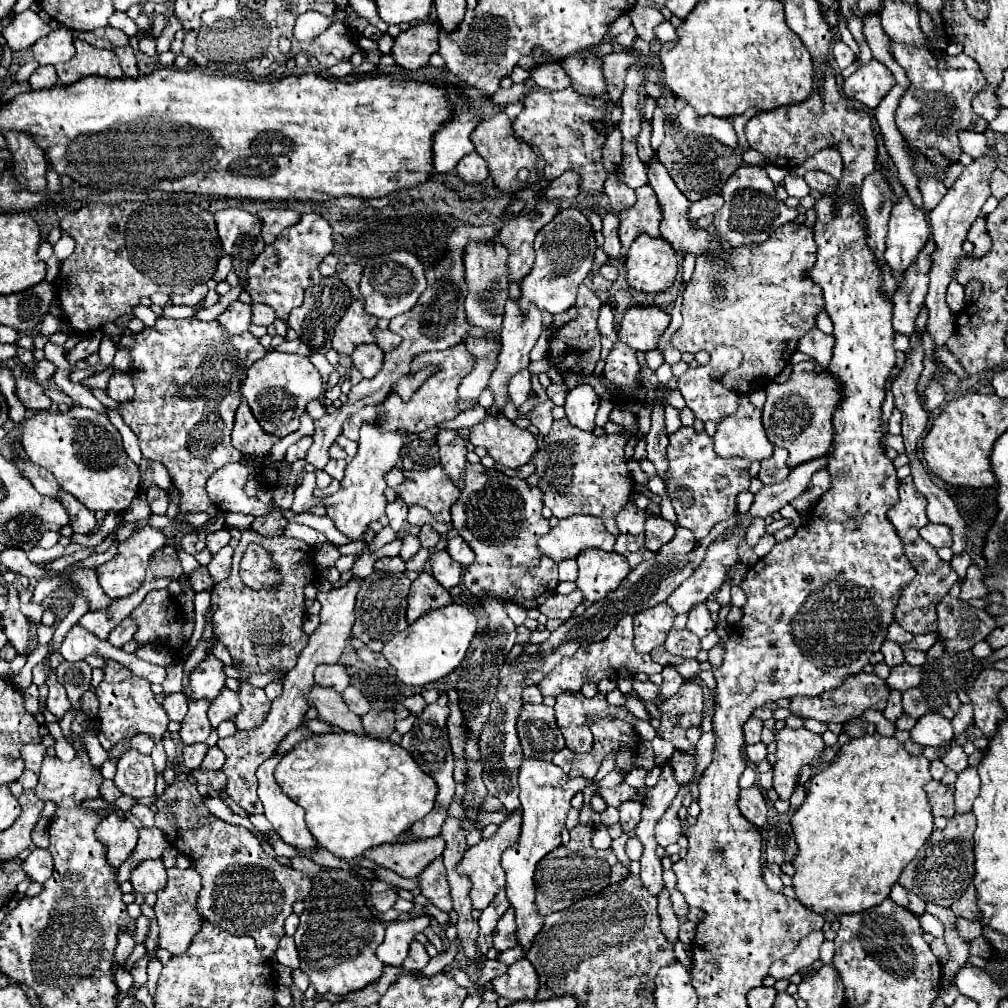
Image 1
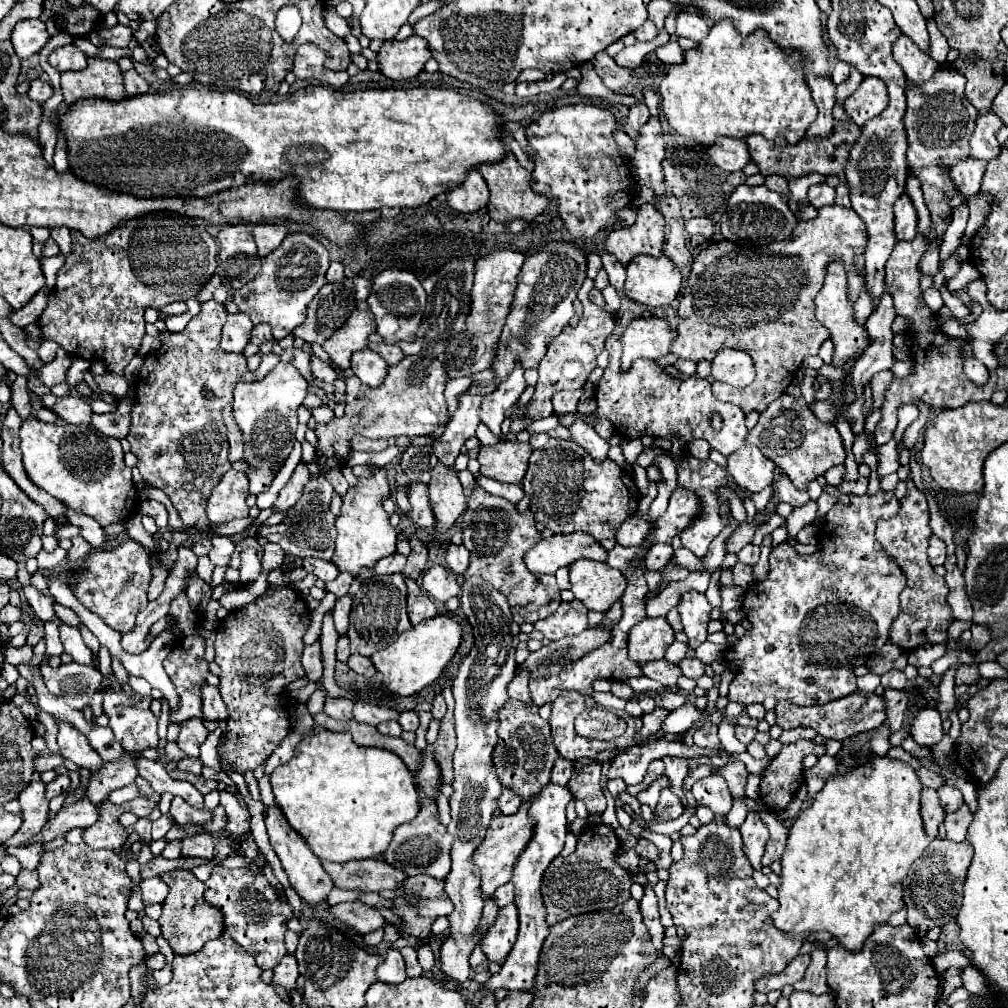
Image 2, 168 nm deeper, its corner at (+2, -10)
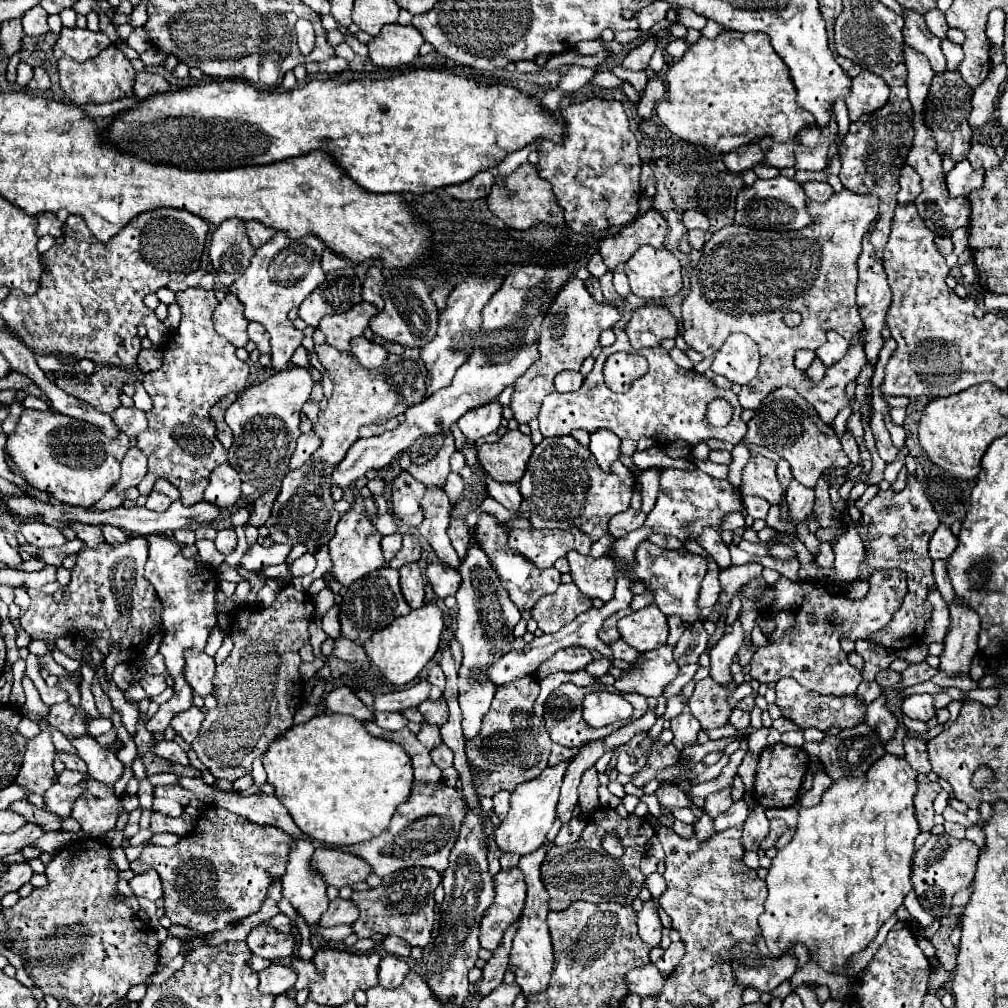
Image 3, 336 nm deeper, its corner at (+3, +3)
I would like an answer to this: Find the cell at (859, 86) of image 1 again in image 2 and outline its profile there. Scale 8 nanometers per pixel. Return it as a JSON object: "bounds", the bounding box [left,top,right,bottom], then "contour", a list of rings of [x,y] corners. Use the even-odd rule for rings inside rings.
{"bounds":[844,78,888,126],"contour":[[[864,78],[858,90],[844,102],[846,114],[858,126],[862,126],[874,116],[880,116],[886,106],[888,106],[886,84],[882,84],[882,80],[876,78]]]}

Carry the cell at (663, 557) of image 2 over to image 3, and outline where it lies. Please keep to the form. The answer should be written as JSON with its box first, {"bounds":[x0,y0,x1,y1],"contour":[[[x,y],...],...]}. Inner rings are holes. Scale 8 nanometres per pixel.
{"bounds":[631,540,707,623],"contour":[[[649,540],[639,544],[637,549],[637,561],[635,567],[631,569],[633,579],[643,579],[647,581],[647,589],[655,595],[655,605],[665,613],[665,615],[679,615],[685,623],[695,623],[699,619],[699,591],[701,591],[701,581],[707,573],[707,561],[699,555],[694,555],[685,548],[680,550],[663,549]]]}

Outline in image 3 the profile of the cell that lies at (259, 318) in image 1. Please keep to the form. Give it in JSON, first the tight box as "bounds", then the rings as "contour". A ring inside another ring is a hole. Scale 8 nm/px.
{"bounds":[249,321,271,353],"contour":[[[255,321],[249,323],[249,339],[257,345],[257,349],[261,353],[269,353],[271,351],[271,347],[269,347],[269,333],[265,331],[265,327],[261,323],[255,323]]]}

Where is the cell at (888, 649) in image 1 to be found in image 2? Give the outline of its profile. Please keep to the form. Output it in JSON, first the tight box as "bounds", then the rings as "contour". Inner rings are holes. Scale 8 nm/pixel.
{"bounds":[882,670,906,690],"contour":[[[894,670],[894,672],[888,672],[882,676],[882,686],[884,688],[894,688],[894,690],[904,690],[906,688],[906,676],[904,672],[900,670]]]}

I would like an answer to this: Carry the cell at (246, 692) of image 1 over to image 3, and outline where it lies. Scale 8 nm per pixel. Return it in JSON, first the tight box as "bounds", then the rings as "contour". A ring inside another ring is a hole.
{"bounds":[193,585,313,781],"contour":[[[285,585],[271,607],[263,609],[257,607],[257,611],[235,611],[231,633],[233,639],[233,651],[229,657],[217,665],[217,673],[213,679],[215,685],[215,699],[217,707],[215,711],[209,711],[199,737],[193,743],[193,751],[197,753],[199,761],[215,775],[215,779],[227,779],[235,781],[247,773],[251,773],[251,763],[257,755],[265,753],[269,743],[273,743],[281,733],[285,733],[293,725],[293,715],[297,707],[303,703],[303,681],[299,675],[299,647],[309,639],[309,623],[313,619],[313,603],[307,593],[297,591],[293,585]]]}

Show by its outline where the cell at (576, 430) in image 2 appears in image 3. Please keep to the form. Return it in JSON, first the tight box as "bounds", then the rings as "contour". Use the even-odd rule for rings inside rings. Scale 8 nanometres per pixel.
{"bounds":[589,431,621,471],"contour":[[[593,431],[591,433],[589,449],[591,449],[595,461],[599,463],[599,467],[603,467],[605,471],[609,471],[609,465],[619,457],[619,443],[621,443],[621,439],[617,435],[613,435],[611,431]]]}

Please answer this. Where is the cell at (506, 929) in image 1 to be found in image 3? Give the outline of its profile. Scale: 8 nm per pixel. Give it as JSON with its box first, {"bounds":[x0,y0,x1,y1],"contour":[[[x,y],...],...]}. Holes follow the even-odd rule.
{"bounds":[481,869,525,951],"contour":[[[519,869],[499,873],[495,877],[495,901],[481,919],[481,947],[495,951],[503,939],[503,933],[513,925],[525,905],[525,881]]]}

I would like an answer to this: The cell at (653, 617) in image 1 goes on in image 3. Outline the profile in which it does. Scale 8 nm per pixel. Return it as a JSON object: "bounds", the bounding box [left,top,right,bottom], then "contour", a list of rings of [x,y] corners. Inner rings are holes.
{"bounds":[617,605,669,653],"contour":[[[649,605],[627,617],[621,617],[617,627],[621,639],[641,653],[661,647],[667,641],[669,633],[667,617],[661,615],[661,609],[657,605]]]}

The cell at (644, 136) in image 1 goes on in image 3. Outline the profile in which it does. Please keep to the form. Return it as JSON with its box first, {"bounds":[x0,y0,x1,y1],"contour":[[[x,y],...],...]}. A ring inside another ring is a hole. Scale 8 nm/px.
{"bounds":[611,67,647,95],"contour":[[[613,67],[611,71],[613,71],[615,75],[619,75],[619,77],[623,77],[625,81],[629,81],[639,95],[641,95],[641,91],[643,91],[645,85],[647,85],[647,73],[645,73],[645,71],[627,71],[627,69],[623,69],[623,67]]]}

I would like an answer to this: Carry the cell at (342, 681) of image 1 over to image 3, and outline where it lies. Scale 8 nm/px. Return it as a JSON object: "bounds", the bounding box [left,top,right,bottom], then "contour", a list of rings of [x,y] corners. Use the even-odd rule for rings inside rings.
{"bounds":[325,685,373,721],"contour":[[[339,685],[335,687],[327,699],[325,699],[325,705],[327,709],[331,709],[333,713],[343,713],[343,715],[353,715],[355,719],[359,721],[369,721],[373,719],[373,713],[355,697],[355,693],[345,687],[345,685]]]}

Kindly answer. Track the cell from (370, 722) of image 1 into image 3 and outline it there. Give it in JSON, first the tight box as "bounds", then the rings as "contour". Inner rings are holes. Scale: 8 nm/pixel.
{"bounds":[375,713,407,731],"contour":[[[377,713],[375,715],[375,723],[383,729],[389,729],[389,731],[399,731],[407,725],[407,719],[401,715],[401,713]]]}

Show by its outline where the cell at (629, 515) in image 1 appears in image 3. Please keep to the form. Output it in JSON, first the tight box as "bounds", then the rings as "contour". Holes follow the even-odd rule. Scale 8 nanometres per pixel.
{"bounds":[609,509,647,539],"contour":[[[627,509],[623,513],[617,513],[613,515],[613,519],[609,521],[609,533],[619,539],[619,537],[625,537],[627,533],[639,529],[643,523],[645,523],[647,515],[643,511],[635,511],[635,509]]]}

